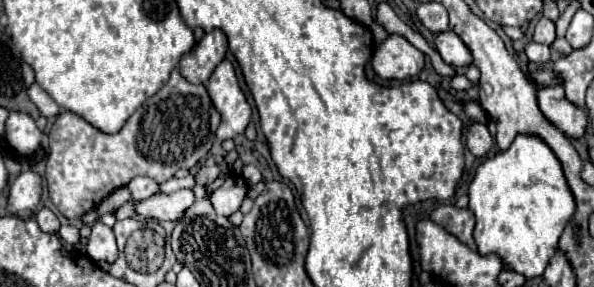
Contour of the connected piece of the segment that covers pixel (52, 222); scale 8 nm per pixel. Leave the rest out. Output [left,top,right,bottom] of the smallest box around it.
[35,207,59,233]

